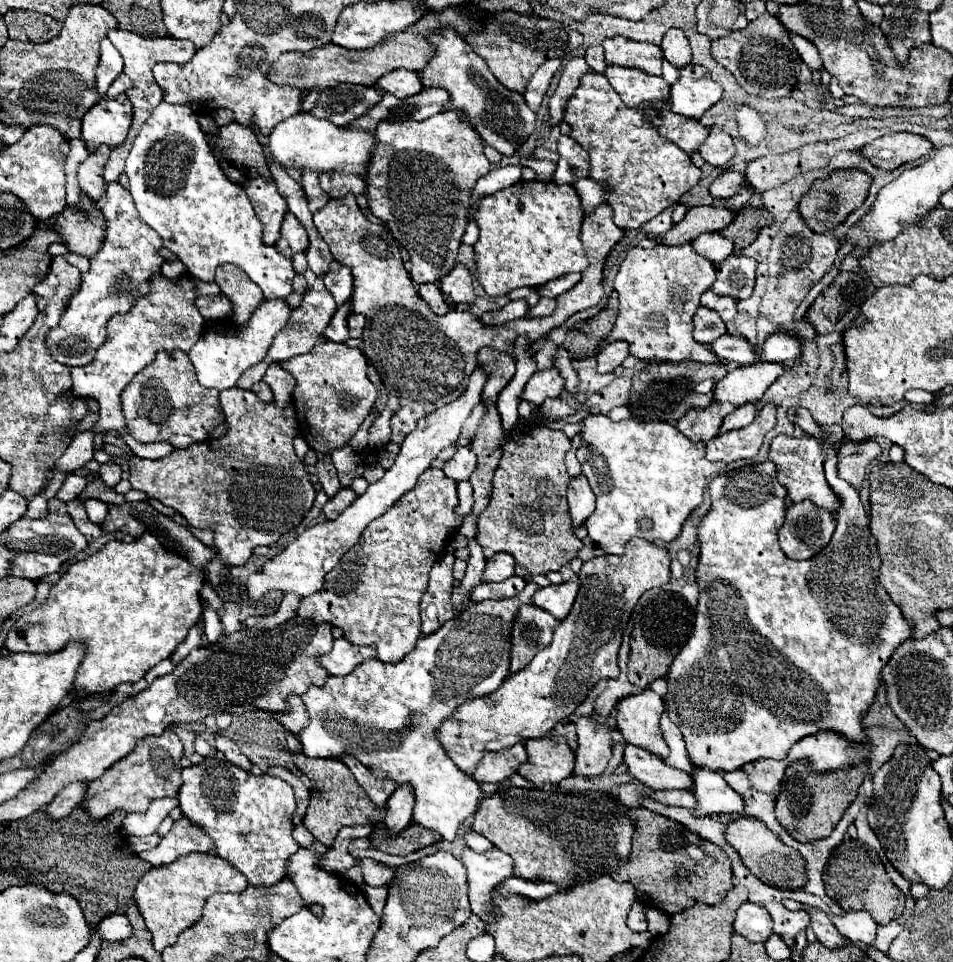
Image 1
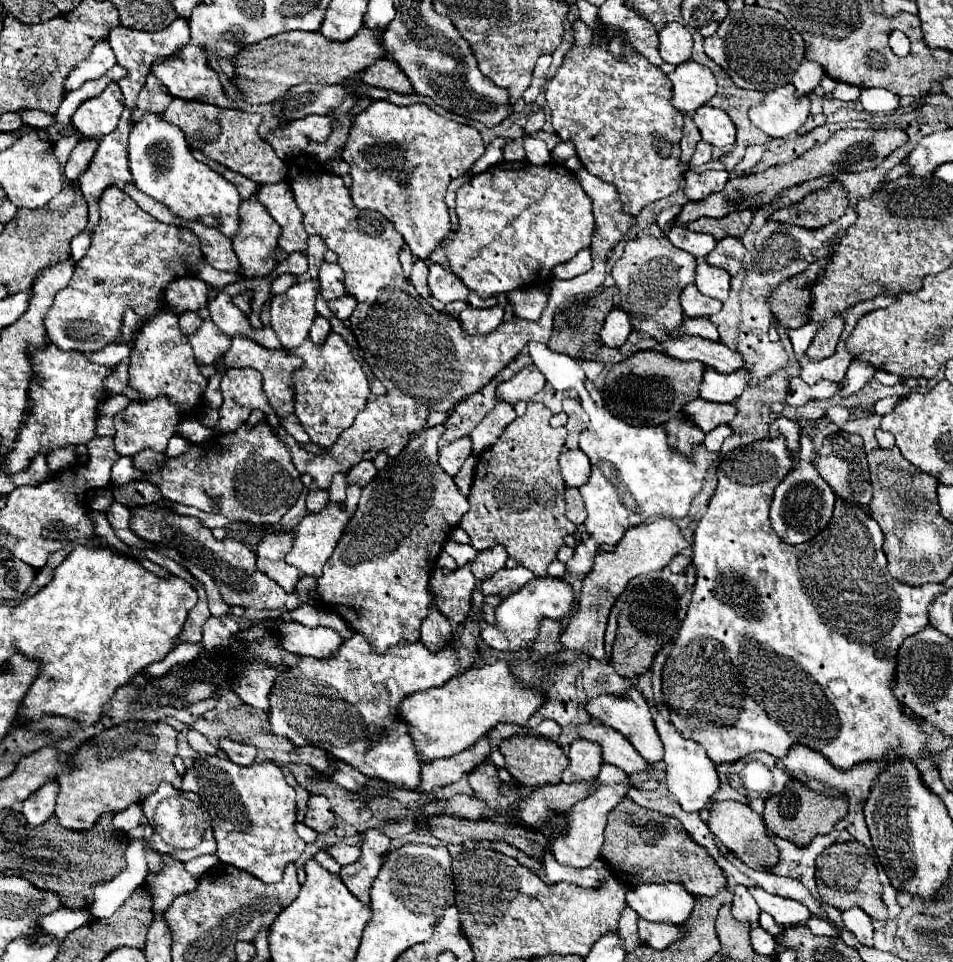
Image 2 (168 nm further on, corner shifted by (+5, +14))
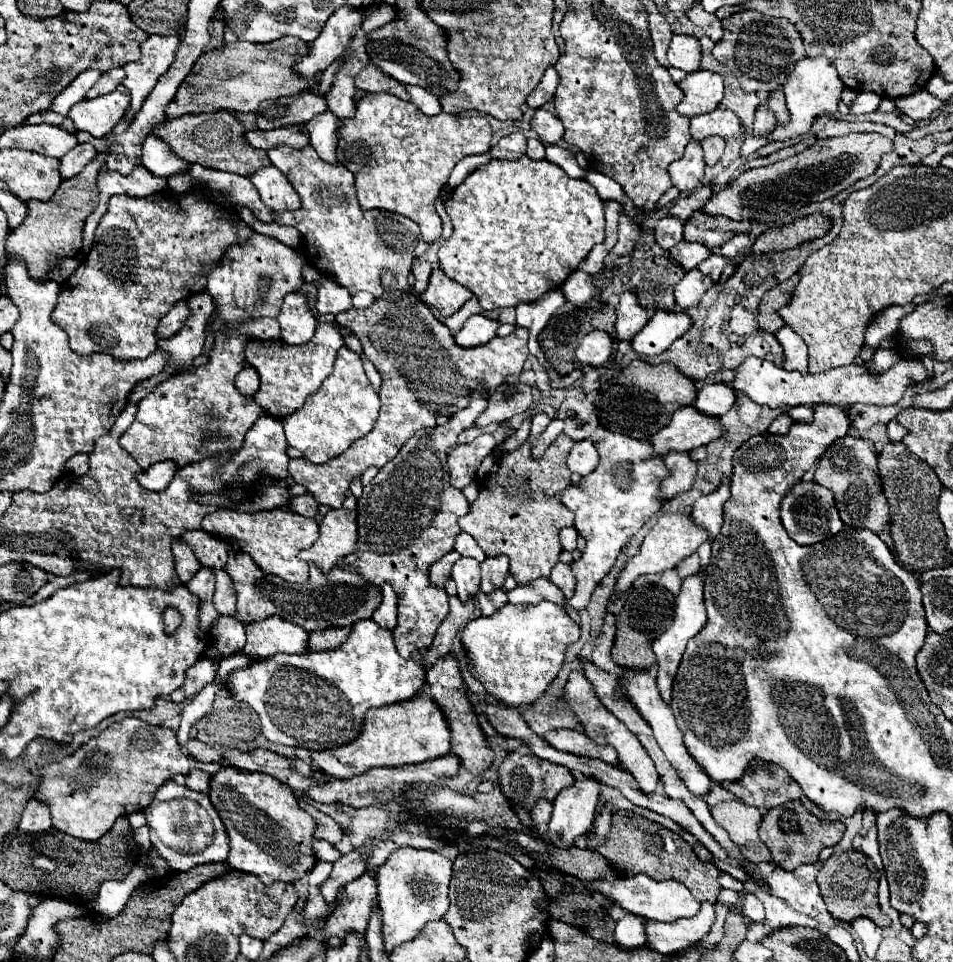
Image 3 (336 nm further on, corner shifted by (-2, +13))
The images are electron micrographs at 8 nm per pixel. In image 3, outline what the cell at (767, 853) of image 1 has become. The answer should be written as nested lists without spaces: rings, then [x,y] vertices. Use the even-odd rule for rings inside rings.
[[[724,801],[712,807],[714,821],[724,827],[730,839],[736,843],[740,853],[754,865],[770,861],[772,855],[768,847],[758,837],[758,825],[762,823],[762,813],[756,807],[744,805],[742,801]]]

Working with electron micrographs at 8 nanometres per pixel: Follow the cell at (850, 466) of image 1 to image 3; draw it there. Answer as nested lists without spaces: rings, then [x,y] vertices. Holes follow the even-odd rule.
[[[846,435],[842,439],[836,439],[818,463],[820,465],[816,467],[814,481],[834,491],[836,507],[842,521],[850,527],[868,527],[874,533],[880,533],[888,525],[888,503],[878,477],[874,443],[868,439]]]

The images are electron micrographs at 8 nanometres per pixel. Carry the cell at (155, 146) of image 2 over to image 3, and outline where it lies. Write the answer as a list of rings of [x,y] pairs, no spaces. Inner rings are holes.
[[[148,133],[142,145],[142,165],[156,177],[168,179],[176,173],[182,173],[190,167],[188,161],[184,161],[182,157],[178,157],[170,143],[164,141],[162,137]]]

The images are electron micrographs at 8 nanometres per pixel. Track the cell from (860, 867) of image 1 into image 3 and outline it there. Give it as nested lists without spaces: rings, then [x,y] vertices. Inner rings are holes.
[[[844,851],[836,853],[830,859],[826,859],[818,871],[818,885],[820,893],[826,901],[828,911],[840,919],[840,921],[854,921],[856,917],[868,917],[880,927],[890,925],[890,917],[882,913],[878,903],[878,869],[872,863],[870,857],[866,857],[862,851]]]

